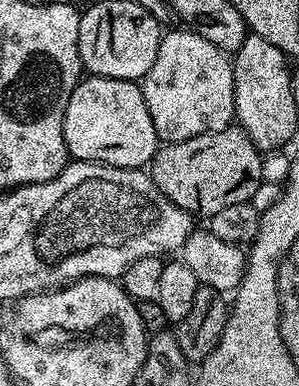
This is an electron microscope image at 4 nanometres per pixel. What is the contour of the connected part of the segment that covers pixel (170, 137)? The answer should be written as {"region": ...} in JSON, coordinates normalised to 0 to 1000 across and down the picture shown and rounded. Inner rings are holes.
{"region":[[[602,73],[605,78],[555,75],[538,91],[532,135],[518,135],[518,166],[485,189],[482,202],[468,205],[465,220],[478,238],[478,259],[492,259],[492,290],[505,290],[505,321],[518,321],[518,342],[542,370],[609,368],[629,358],[649,358],[669,347],[716,347],[736,337],[756,337],[766,326],[783,324],[786,298],[779,290],[779,163],[759,148],[756,132],[736,130],[706,104],[666,93],[649,78]]]}

